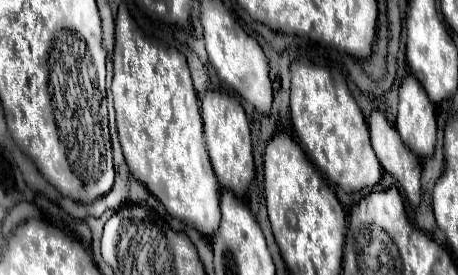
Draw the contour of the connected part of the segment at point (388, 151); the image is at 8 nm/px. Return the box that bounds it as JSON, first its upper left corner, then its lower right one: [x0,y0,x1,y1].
[368,113,422,209]

